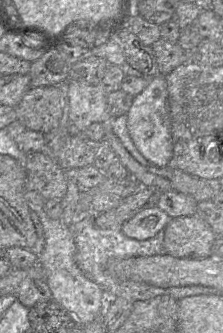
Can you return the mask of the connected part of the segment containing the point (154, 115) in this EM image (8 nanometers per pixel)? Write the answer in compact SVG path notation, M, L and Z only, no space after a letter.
M156 75L142 92L134 96L127 112L127 128L138 151L153 166L166 167L173 156L166 75Z

